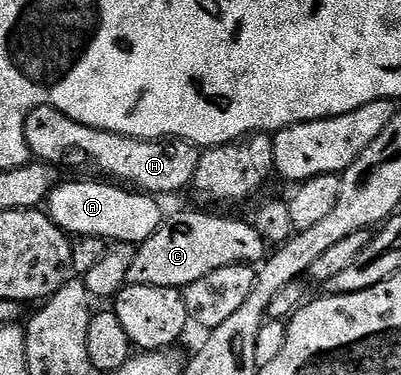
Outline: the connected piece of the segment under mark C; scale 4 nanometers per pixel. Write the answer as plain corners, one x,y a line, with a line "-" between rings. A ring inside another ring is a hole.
181,211
170,219
168,216
161,228
137,247
131,273
127,273
127,284
184,289
191,285
191,281
199,281
199,277
215,273
215,269
236,263
257,265
266,255
267,245
252,222
224,219
221,215
208,215
205,211

